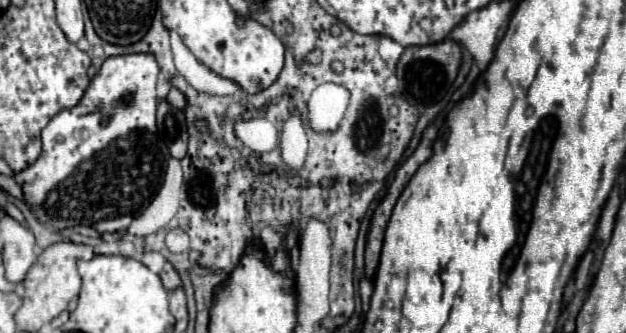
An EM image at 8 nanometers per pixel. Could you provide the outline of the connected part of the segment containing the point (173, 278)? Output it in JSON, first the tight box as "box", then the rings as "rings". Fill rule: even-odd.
{"box":[159,261,181,289],"rings":[[[169,261],[163,265],[163,269],[161,269],[159,275],[161,275],[161,281],[163,281],[163,285],[165,285],[167,289],[175,289],[175,287],[181,285],[181,277],[179,277],[177,269],[175,269]]]}

